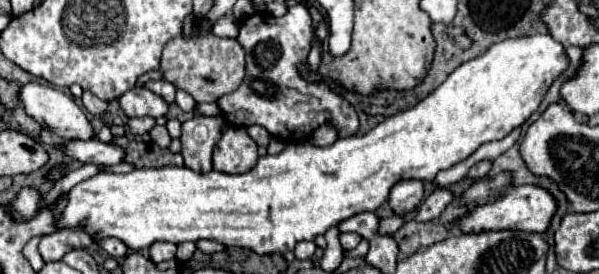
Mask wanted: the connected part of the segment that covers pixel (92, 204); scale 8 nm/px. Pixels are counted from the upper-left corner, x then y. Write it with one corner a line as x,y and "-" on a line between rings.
529,35
529,37
521,37
521,39
505,39
501,43
495,43
489,47
489,51
477,59
471,59
463,65
459,65
431,95
427,95
421,103
417,103
415,107
403,111
403,113
397,113
389,119
385,119
383,123
379,123
377,127
373,127
369,133
365,135
353,135
353,137
345,137
345,139
337,139
333,145
329,147
317,147
317,145
311,145
307,141
299,141
299,143
289,143
285,147
283,153
279,155
265,155
257,161
257,165
247,171
247,173
241,173
241,175
229,175
229,173
219,173
219,171
209,171
209,173
197,173
197,171
191,171
189,167
161,167
161,169
135,169
131,173
97,173
95,177
91,179
85,179
81,183
77,183
69,193
67,193
67,199
69,199
69,205
65,207
63,211
63,217
59,221
59,225
63,227
77,227
77,225
85,225
85,231
89,235
97,235
97,237
117,237
121,239
129,249
133,251
139,251
139,249
145,249
145,247
151,247
151,243
155,241
169,241
169,243
183,243
183,241
197,241
197,239
211,239
211,241
217,241
225,247
245,247
245,249
251,249
259,255
263,253
285,253
289,249
295,247
297,241
313,241
317,235
323,235
331,225
339,225
343,219
351,217
351,215
357,215
357,213
363,213
363,211
375,211
383,201
387,201
389,197
389,189
401,181
401,179
421,179
421,181
431,181
435,179
435,175
441,171
441,169
447,169
447,167
453,167
455,163
467,159
473,151
477,151
483,143
489,143
489,141
497,141
497,139
503,139
505,135
509,135
513,129
517,129
541,103
541,99
545,97
549,85
553,83
553,79
557,75
561,75
569,65
569,59
563,51
563,45
559,41
555,41
551,35

